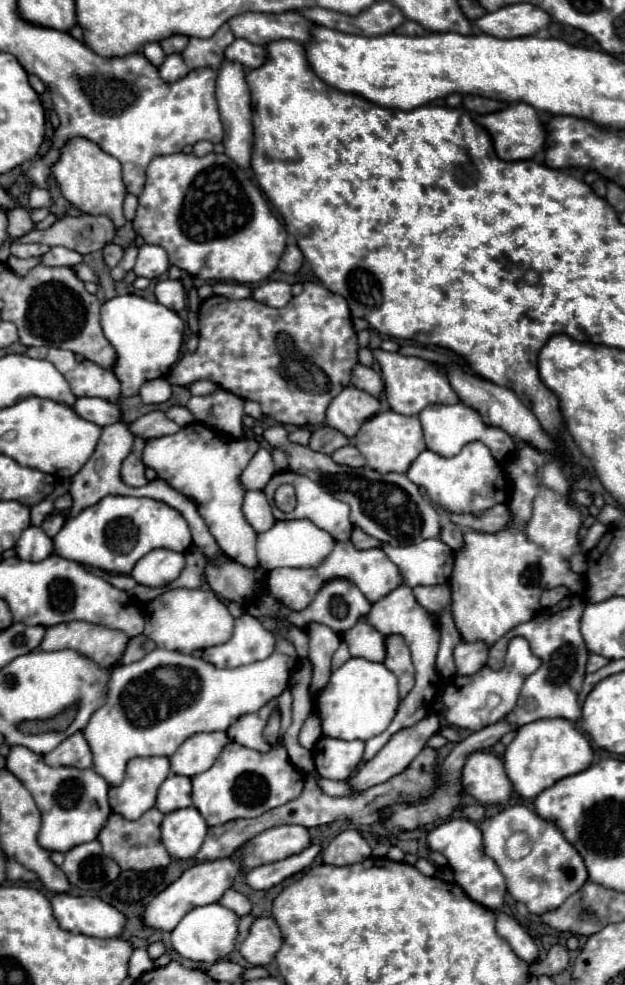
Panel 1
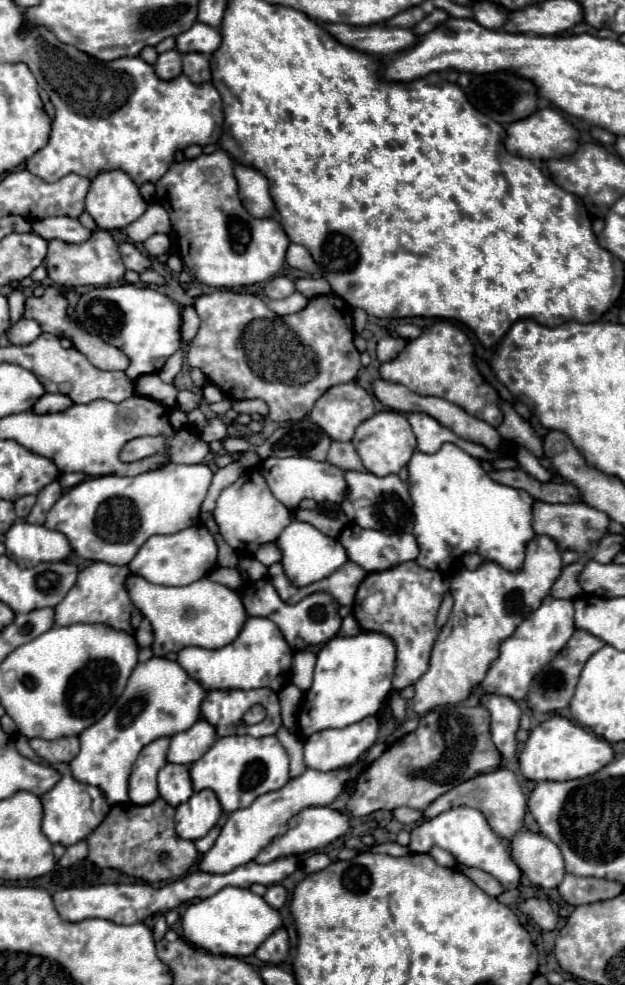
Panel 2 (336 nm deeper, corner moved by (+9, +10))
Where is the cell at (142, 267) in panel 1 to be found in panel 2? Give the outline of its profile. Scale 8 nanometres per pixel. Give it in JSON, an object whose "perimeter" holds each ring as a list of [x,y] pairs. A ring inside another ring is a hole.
{"perimeter":[[[159,233],[159,235],[151,235],[151,237],[143,243],[143,249],[145,249],[145,253],[147,253],[149,257],[161,257],[161,255],[167,253],[169,243],[171,243],[169,237],[163,235],[163,233]]]}

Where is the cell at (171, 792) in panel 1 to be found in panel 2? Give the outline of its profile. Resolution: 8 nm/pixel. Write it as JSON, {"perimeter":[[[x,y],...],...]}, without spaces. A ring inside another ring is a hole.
{"perimeter":[[[167,763],[159,771],[159,795],[173,807],[187,801],[193,795],[193,787],[191,787],[191,779],[189,779],[189,767]]]}

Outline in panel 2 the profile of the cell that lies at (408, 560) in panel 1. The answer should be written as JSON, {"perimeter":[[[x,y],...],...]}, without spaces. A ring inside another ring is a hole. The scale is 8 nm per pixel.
{"perimeter":[[[349,523],[347,529],[343,529],[339,541],[349,559],[367,573],[387,571],[399,563],[413,561],[419,555],[419,545],[413,535],[383,535],[381,531],[363,529],[355,523]]]}

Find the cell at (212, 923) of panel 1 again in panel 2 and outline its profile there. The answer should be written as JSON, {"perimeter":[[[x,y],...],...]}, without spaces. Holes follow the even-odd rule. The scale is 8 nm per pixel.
{"perimeter":[[[225,887],[219,893],[191,903],[181,917],[183,937],[195,947],[213,955],[247,957],[251,955],[275,929],[281,927],[281,917],[271,909],[263,897],[241,887]]]}

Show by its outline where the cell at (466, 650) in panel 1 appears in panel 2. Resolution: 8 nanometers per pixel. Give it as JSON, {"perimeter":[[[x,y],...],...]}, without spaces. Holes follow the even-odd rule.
{"perimeter":[[[407,561],[387,571],[369,573],[359,585],[353,615],[363,631],[383,633],[393,639],[397,647],[397,665],[393,677],[393,689],[399,691],[413,685],[429,667],[429,655],[437,639],[435,617],[439,605],[449,591],[449,581],[431,569],[423,569],[415,561]]]}

